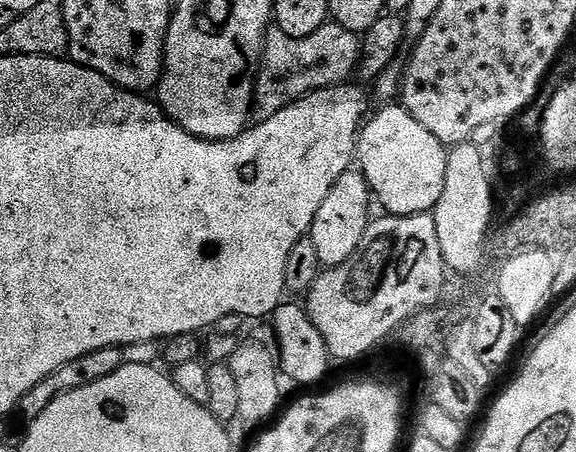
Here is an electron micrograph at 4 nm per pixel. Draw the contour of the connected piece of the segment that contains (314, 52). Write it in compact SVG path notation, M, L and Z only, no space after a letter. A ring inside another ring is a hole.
M328 21L324 23L317 33L307 39L294 39L278 29L268 30L267 38L263 45L263 62L259 64L259 76L255 78L255 101L253 104L260 116L266 117L285 109L290 103L303 99L309 93L326 87L338 87L346 83L356 74L361 58L361 39L358 34L345 29L340 23Z

